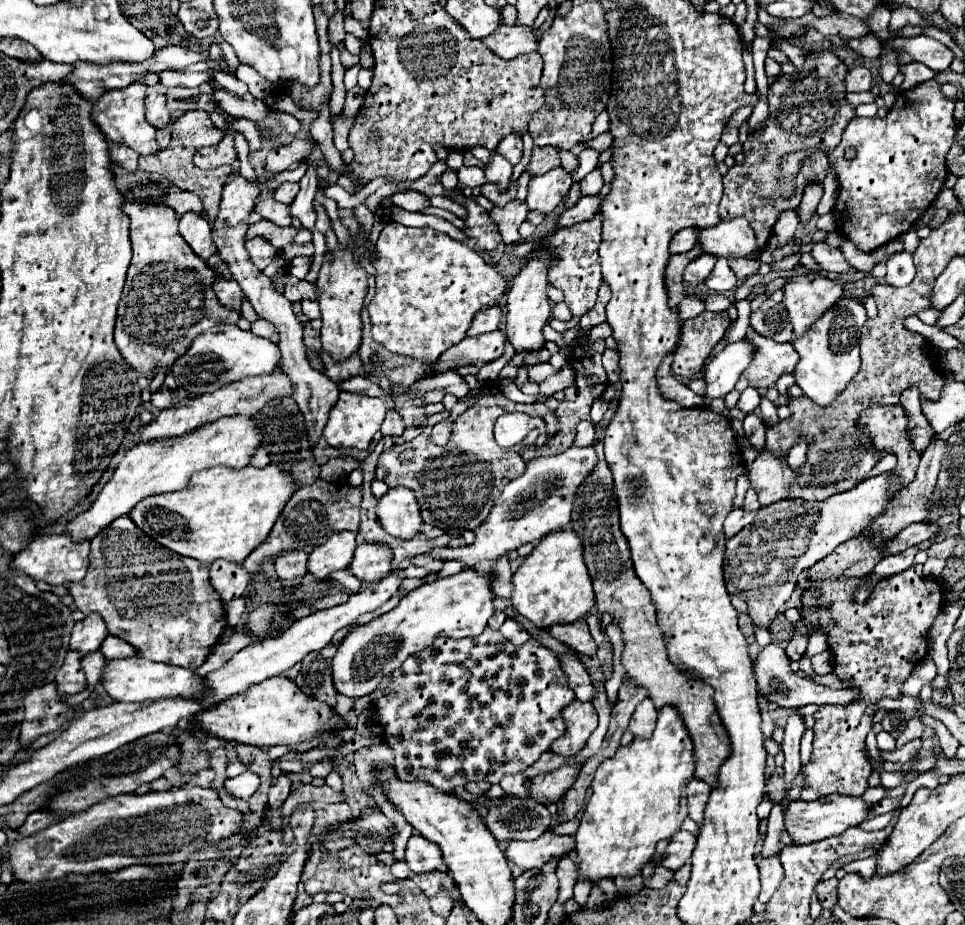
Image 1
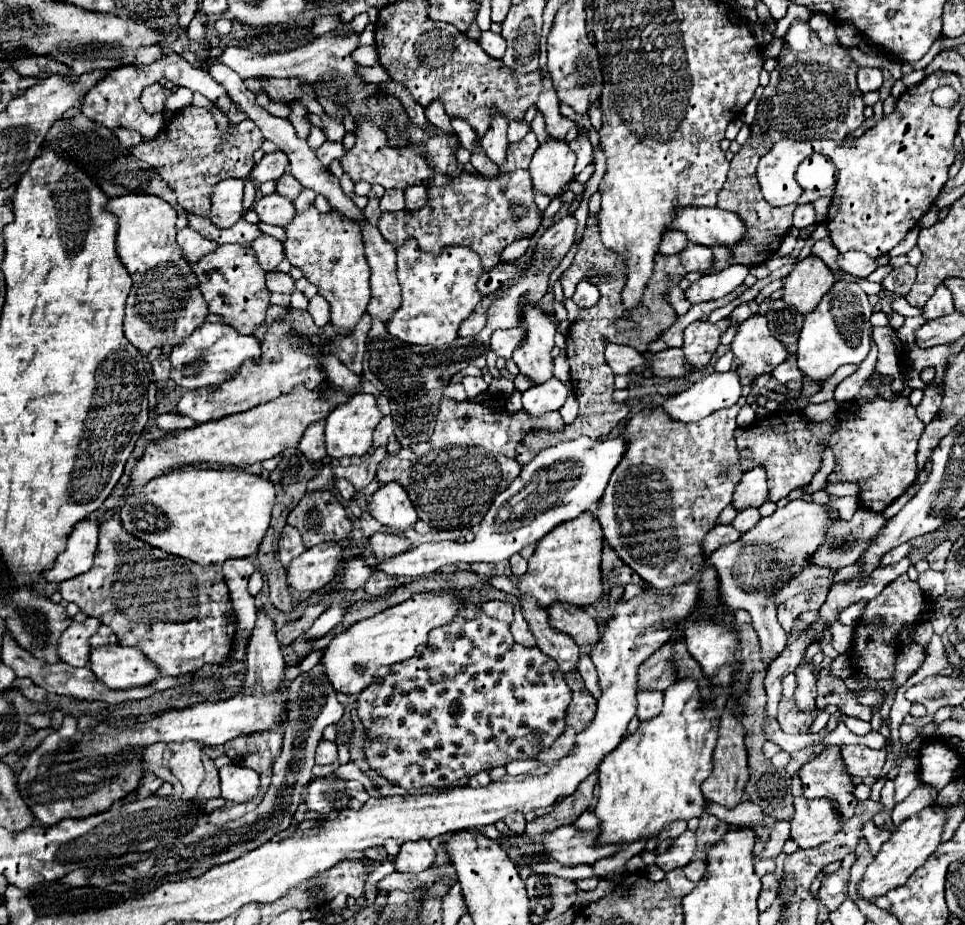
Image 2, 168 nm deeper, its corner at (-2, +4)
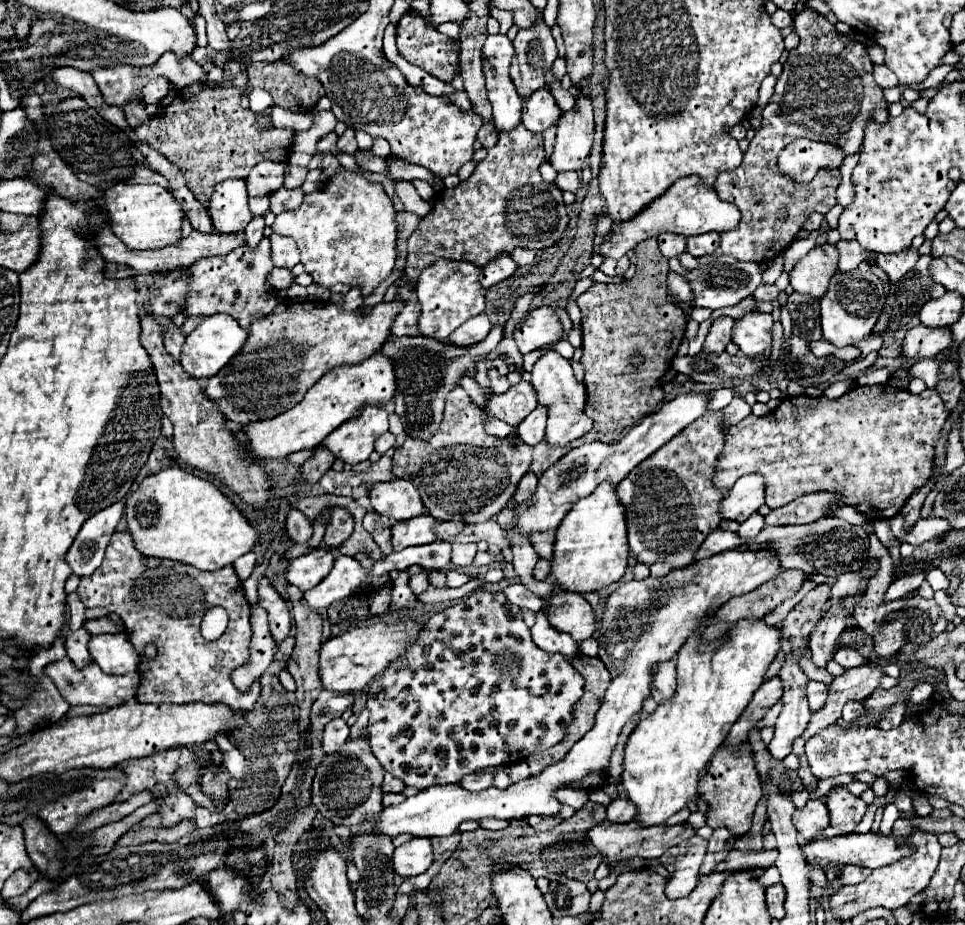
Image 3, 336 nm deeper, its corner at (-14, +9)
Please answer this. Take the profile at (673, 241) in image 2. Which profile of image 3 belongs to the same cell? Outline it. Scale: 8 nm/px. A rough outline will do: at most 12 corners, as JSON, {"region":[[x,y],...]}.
{"region":[[659,234],[659,250],[665,258],[685,252],[685,238]]}

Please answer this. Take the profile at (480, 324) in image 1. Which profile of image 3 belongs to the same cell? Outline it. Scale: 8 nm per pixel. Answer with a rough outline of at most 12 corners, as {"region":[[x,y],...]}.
{"region":[[487,314],[469,318],[445,342],[473,346],[491,330]]}

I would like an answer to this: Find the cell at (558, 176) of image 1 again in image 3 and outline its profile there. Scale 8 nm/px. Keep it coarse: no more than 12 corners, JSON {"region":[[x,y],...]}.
{"region":[[579,92],[557,124],[557,172],[585,166],[593,144],[593,102]]}

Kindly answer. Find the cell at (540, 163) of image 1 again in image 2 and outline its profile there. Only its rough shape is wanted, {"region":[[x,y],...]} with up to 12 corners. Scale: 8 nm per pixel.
{"region":[[533,135],[507,147],[503,177],[467,171],[427,187],[419,211],[381,213],[389,243],[465,245],[489,271],[541,225]]}

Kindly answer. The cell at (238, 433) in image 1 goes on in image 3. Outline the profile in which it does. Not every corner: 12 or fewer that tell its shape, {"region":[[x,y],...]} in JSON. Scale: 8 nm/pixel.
{"region":[[393,360],[337,366],[279,418],[245,426],[259,460],[317,448],[395,396]]}

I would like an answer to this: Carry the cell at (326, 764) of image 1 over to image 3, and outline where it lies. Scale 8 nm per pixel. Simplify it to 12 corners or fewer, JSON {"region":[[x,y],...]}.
{"region":[[335,718],[325,726],[321,746],[335,752],[349,738],[347,722]]}

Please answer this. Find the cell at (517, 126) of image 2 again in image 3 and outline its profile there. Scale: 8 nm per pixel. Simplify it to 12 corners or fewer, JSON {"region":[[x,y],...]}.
{"region":[[537,90],[523,106],[521,124],[543,132],[561,116],[549,90]]}

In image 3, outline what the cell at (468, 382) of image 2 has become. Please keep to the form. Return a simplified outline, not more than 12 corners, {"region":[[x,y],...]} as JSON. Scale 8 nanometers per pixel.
{"region":[[495,368],[489,370],[491,388],[495,394],[503,394],[511,388],[507,376]]}

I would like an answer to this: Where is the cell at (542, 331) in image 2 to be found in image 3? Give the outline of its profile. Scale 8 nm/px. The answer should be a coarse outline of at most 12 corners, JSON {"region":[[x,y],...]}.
{"region":[[555,350],[531,384],[547,410],[547,444],[567,446],[593,428],[585,384]]}

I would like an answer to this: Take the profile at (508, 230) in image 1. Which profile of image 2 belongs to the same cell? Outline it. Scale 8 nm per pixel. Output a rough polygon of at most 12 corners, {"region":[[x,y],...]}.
{"region":[[517,239],[503,249],[503,261],[515,261],[529,249],[529,239]]}

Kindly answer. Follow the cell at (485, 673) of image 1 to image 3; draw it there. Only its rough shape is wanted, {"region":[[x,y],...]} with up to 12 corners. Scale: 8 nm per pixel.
{"region":[[477,590],[369,684],[407,786],[555,746],[583,678]]}

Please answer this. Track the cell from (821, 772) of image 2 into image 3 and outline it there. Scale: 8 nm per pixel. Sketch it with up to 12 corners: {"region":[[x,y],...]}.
{"region":[[841,786],[825,804],[837,834],[851,834],[867,804]]}

